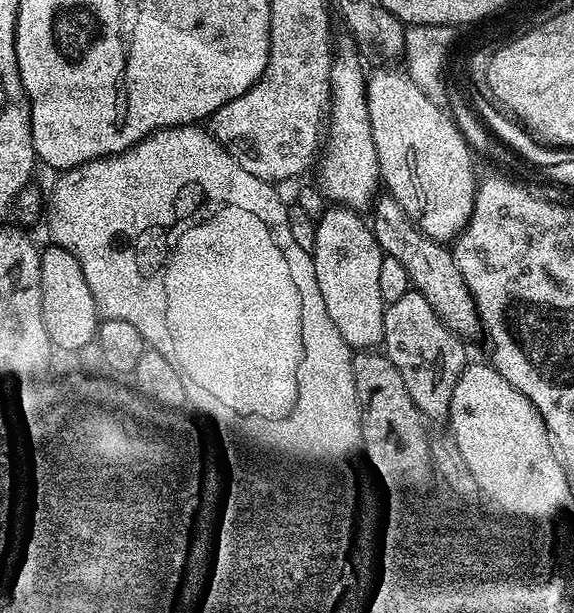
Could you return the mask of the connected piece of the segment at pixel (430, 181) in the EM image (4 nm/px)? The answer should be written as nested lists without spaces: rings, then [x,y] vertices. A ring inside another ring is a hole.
[[[404,70],[377,71],[368,76],[366,101],[369,103],[371,129],[378,153],[380,178],[388,194],[405,210],[407,217],[429,239],[445,245],[457,238],[473,212],[478,176],[473,176],[474,152],[466,143],[448,110],[431,104]]]

